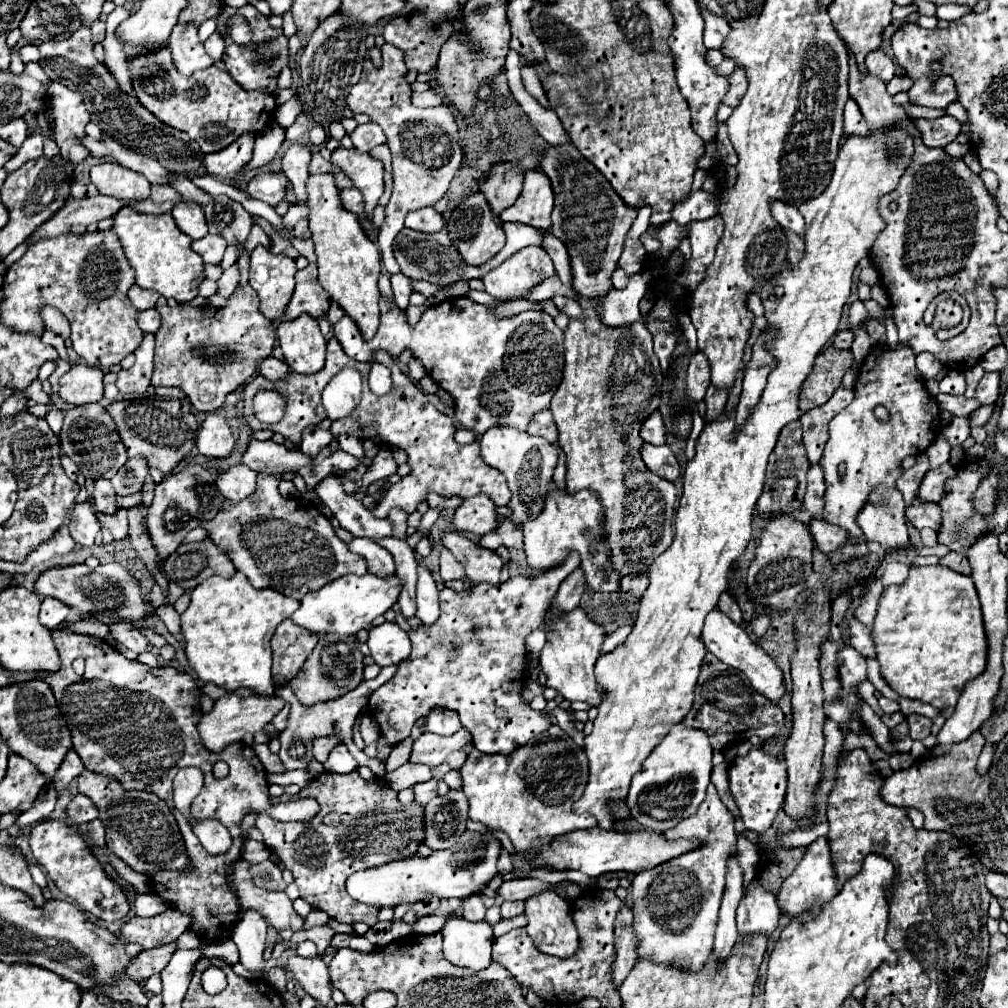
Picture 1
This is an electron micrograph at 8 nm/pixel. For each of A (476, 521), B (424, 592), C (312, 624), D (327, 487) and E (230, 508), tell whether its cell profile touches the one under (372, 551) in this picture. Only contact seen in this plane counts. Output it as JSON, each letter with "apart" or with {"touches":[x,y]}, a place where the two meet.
{"A":"apart","B":"apart","C":{"touches":[380,576]},"D":{"touches":[362,537]},"E":{"touches":[358,555]}}

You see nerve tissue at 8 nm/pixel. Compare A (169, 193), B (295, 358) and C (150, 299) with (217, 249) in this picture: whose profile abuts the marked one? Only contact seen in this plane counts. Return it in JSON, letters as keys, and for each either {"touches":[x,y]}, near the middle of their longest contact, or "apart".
{"A":"apart","B":"apart","C":"apart"}

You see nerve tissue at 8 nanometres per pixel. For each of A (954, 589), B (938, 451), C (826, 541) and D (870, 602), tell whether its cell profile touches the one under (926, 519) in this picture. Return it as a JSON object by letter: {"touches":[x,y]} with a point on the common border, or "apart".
{"A":"apart","B":"apart","C":"apart","D":"apart"}

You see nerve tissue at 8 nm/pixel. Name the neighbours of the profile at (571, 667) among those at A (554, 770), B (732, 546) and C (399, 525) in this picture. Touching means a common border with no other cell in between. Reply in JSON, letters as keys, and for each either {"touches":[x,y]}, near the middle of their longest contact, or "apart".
{"A":"apart","B":{"touches":[597,682]},"C":"apart"}

